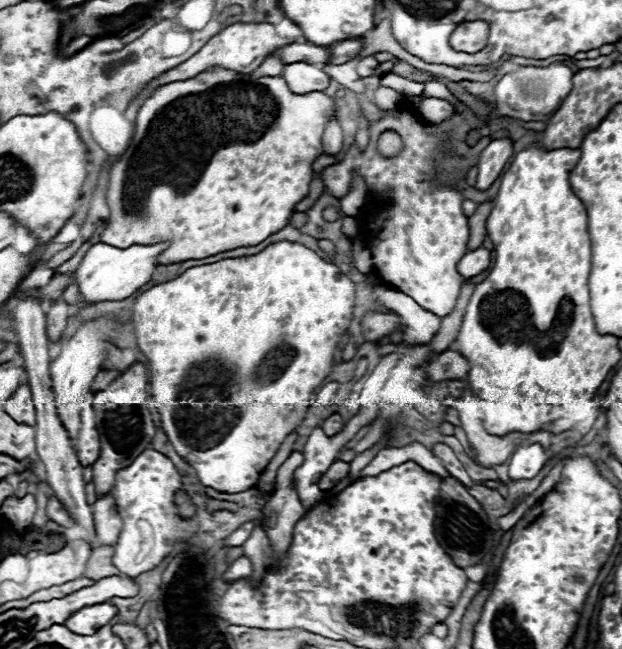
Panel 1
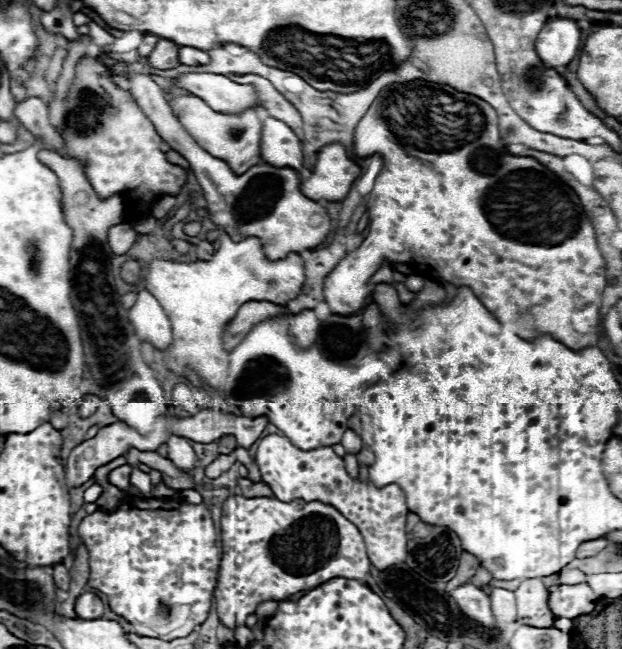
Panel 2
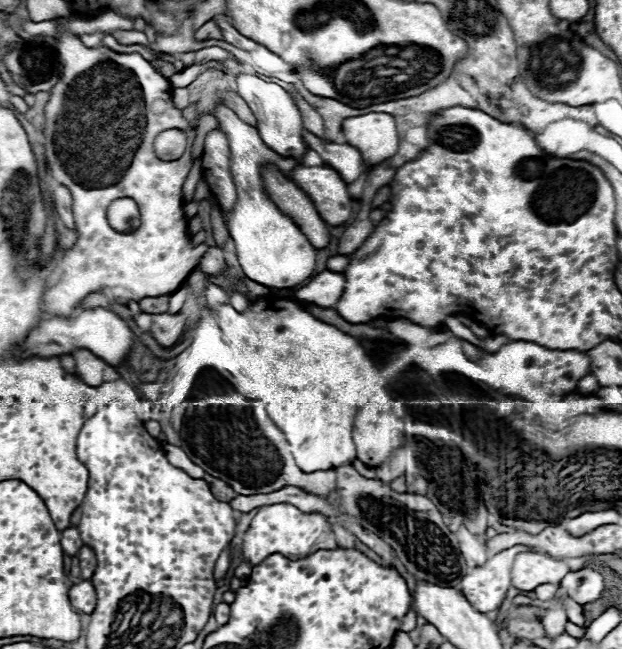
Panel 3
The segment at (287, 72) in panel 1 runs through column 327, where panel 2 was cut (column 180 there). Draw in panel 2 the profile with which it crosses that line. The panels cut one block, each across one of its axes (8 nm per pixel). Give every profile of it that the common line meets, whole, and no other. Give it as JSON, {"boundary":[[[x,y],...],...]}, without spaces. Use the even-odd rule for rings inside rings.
{"boundary":[[[188,72],[176,76],[174,84],[202,98],[216,112],[242,112],[242,108],[258,106],[258,98],[252,86],[236,84],[222,74]]]}

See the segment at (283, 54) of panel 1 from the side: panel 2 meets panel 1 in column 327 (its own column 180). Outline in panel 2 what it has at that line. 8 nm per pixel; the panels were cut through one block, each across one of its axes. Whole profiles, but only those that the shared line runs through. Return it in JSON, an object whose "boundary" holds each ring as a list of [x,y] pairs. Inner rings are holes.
{"boundary":[[[182,46],[182,48],[180,48],[178,58],[180,58],[180,64],[188,64],[188,66],[208,64],[208,62],[210,62],[210,56],[208,56],[204,50],[198,50],[198,48],[188,48],[188,46]]]}

